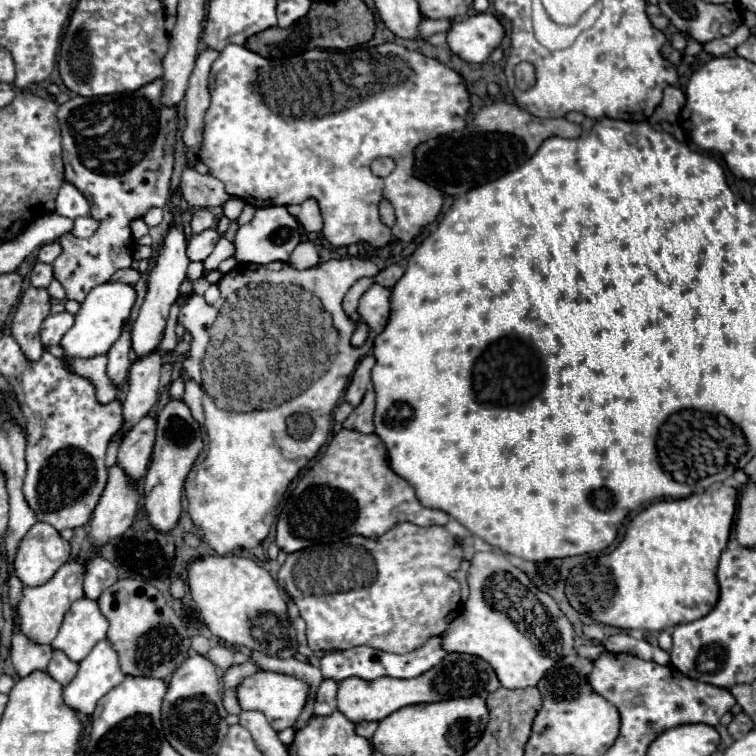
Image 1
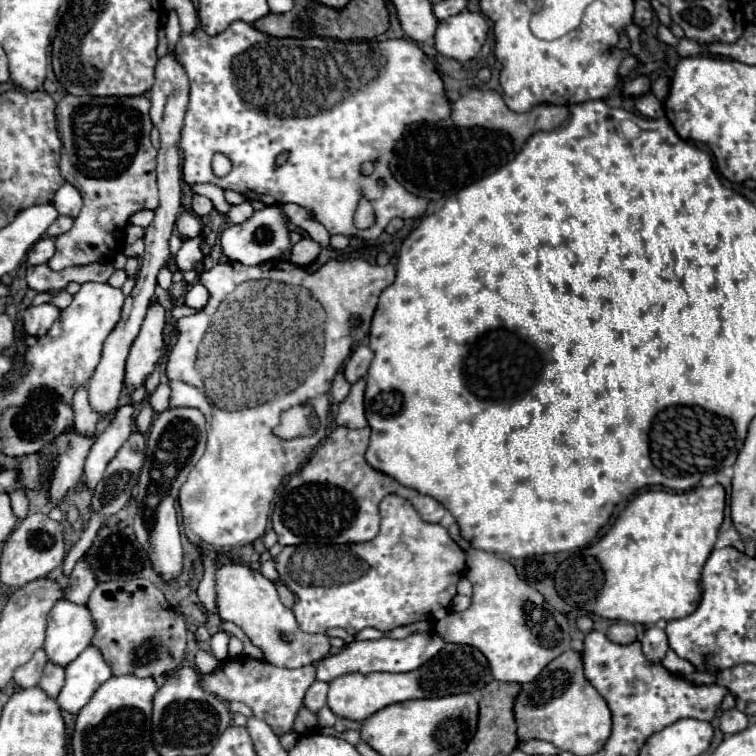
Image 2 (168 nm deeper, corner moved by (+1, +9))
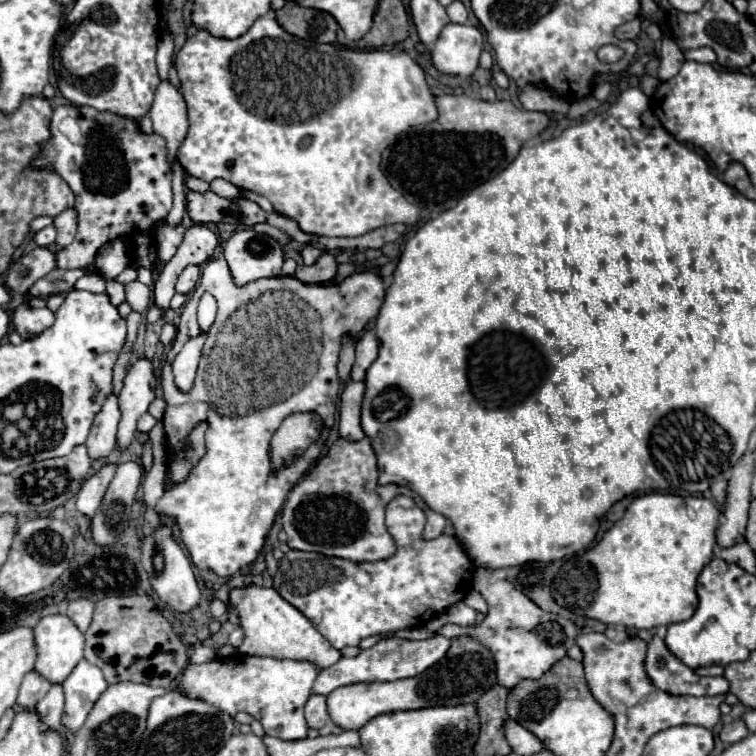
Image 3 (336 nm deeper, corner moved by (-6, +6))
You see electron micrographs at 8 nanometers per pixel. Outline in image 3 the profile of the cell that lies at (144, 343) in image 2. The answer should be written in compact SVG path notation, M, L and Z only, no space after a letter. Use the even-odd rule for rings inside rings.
M140 357L128 369L124 377L124 385L120 391L120 411L122 419L118 425L118 445L128 447L134 433L136 421L142 413L148 411L148 405L156 399L156 375L154 365L148 357Z

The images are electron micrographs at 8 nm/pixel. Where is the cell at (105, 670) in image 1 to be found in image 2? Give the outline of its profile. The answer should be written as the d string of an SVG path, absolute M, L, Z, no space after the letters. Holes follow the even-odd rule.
M87 646L67 668L65 686L57 696L57 706L63 712L77 714L93 696L93 692L109 680L111 668L95 646Z

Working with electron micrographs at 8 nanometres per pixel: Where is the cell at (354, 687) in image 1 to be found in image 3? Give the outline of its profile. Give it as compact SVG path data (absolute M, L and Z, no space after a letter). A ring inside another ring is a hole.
M456 637L446 657L426 669L422 675L398 681L374 681L374 683L354 683L334 689L328 699L328 711L336 725L342 729L358 731L370 719L390 711L402 709L424 709L436 705L462 705L476 703L492 685L496 683L496 665L492 653L478 641L470 637Z

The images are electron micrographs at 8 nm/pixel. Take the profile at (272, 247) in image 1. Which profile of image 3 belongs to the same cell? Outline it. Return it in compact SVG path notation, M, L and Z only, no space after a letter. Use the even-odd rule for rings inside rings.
M254 229L236 231L224 243L224 257L238 285L250 283L260 277L276 277L282 273L284 249L270 237Z

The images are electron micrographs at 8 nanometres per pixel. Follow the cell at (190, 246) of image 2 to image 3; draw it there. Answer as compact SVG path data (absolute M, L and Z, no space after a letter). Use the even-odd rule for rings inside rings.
M188 265L188 267L180 273L180 277L178 277L176 291L178 291L178 293L190 293L190 291L194 291L198 279L200 279L200 267L198 267L198 265Z

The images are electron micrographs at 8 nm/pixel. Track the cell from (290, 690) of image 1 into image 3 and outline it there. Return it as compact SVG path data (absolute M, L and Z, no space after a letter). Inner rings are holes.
M230 655L218 657L210 663L188 665L180 687L186 695L202 699L210 705L216 705L228 715L246 711L258 719L270 737L284 741L304 739L308 725L304 719L306 699L312 695L312 685L318 677L318 669L308 661L288 661L288 659L266 659L266 657L248 657L248 655Z

